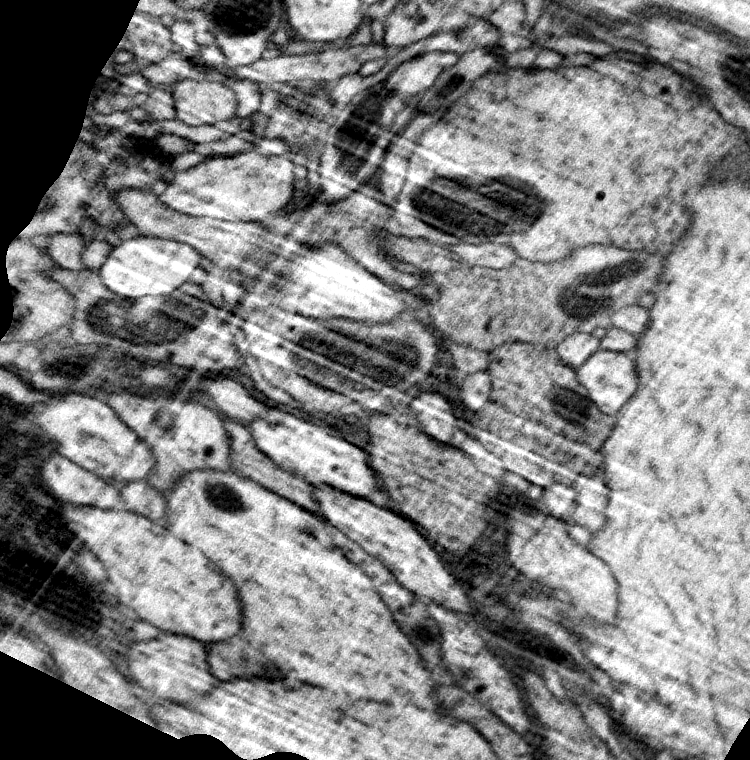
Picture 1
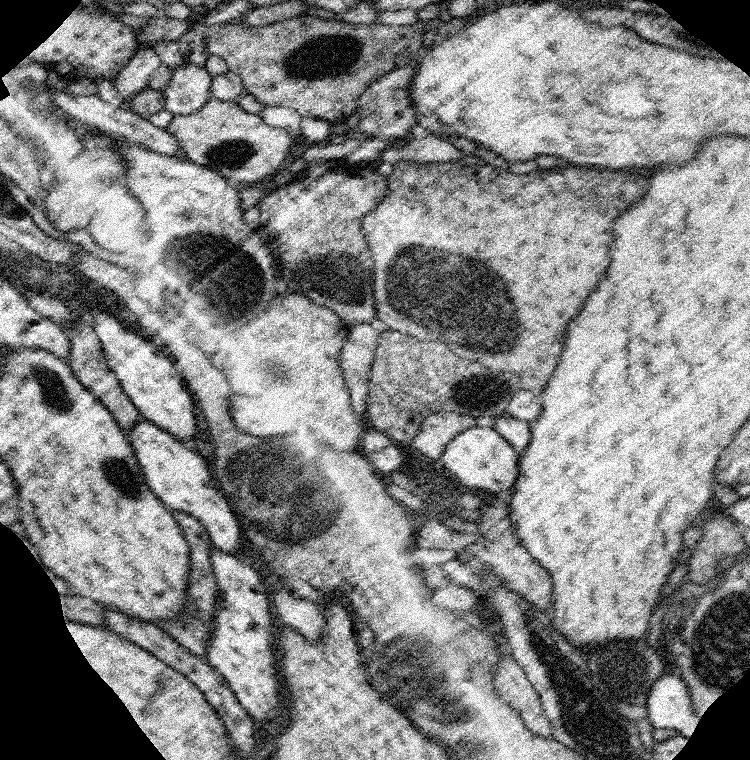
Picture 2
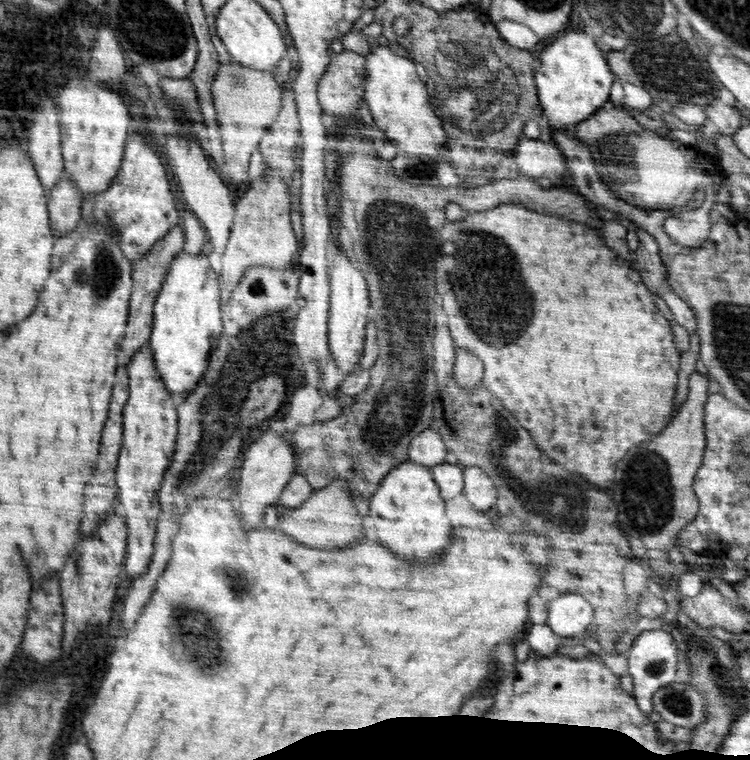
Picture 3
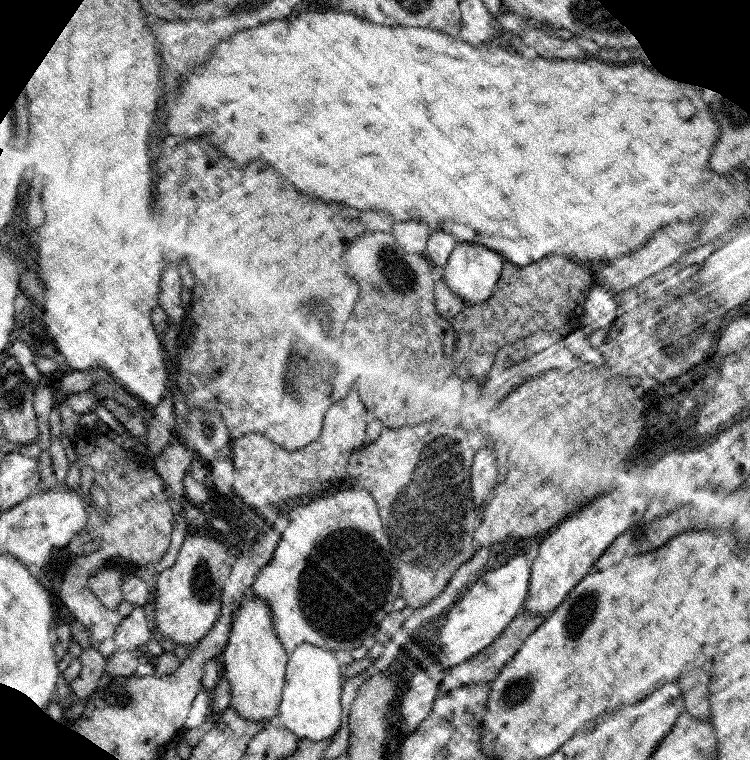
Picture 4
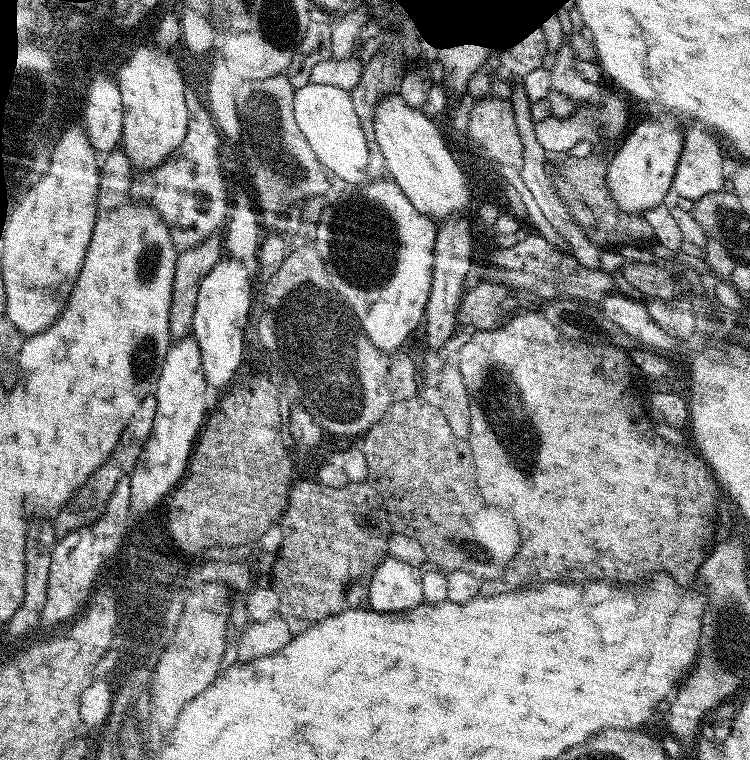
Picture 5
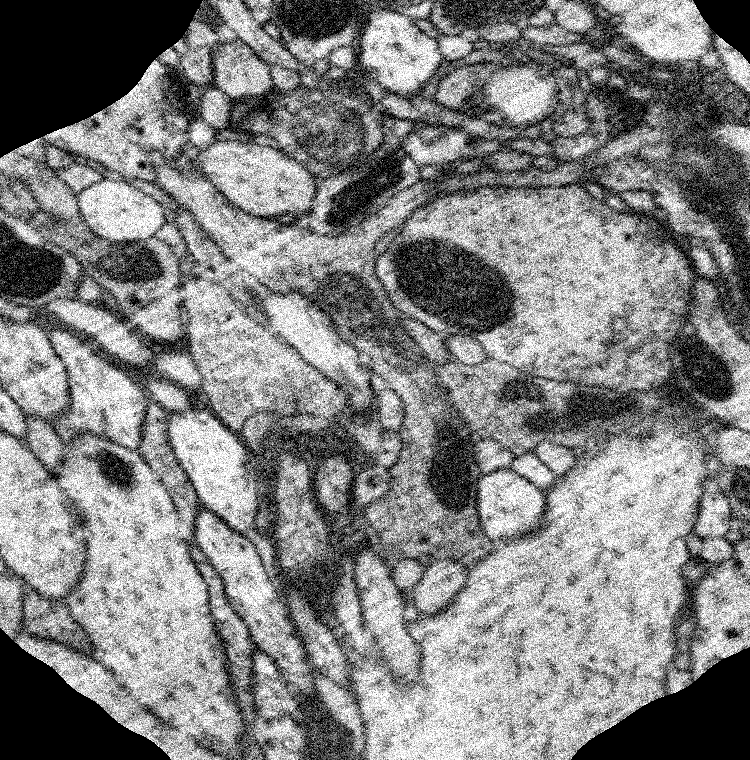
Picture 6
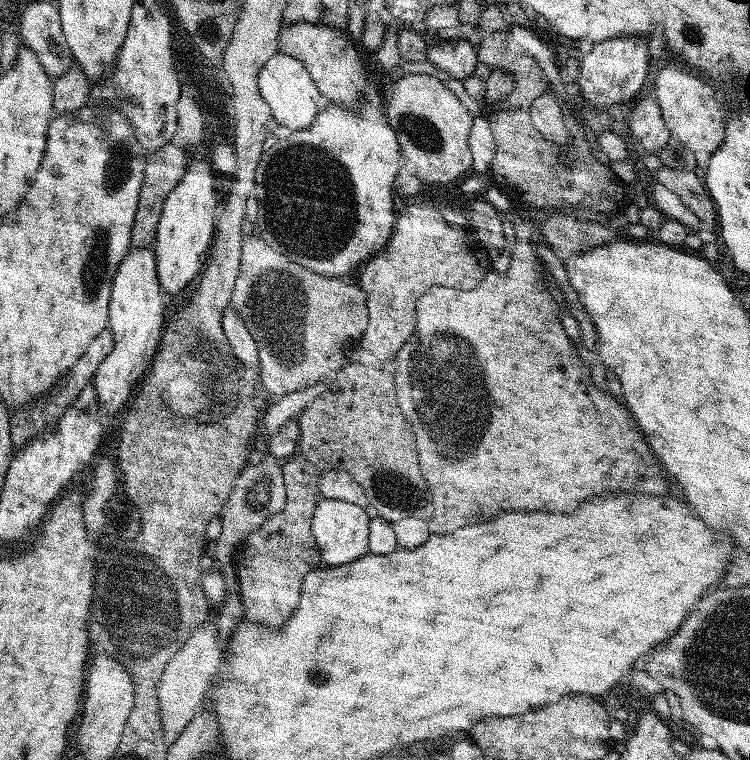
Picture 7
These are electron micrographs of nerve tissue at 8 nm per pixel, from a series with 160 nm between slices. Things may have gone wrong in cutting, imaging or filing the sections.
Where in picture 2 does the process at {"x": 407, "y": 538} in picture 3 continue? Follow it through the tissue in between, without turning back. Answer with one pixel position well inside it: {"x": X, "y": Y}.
{"x": 477, "y": 458}

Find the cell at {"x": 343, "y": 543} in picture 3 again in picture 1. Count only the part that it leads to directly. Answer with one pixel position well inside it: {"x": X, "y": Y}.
{"x": 591, "y": 513}

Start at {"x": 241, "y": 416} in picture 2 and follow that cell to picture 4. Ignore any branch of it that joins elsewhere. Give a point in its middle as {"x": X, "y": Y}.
{"x": 484, "y": 472}

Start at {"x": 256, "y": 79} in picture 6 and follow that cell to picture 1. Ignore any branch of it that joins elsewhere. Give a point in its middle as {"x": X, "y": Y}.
{"x": 198, "y": 101}

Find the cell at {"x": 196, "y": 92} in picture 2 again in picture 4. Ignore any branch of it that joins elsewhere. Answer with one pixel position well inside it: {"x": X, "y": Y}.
{"x": 132, "y": 631}

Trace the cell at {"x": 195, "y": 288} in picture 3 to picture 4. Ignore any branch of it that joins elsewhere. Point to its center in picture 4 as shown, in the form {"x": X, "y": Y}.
{"x": 485, "y": 610}

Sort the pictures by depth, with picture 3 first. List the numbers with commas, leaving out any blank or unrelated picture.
3, 6, 1, 5, 4, 7, 2

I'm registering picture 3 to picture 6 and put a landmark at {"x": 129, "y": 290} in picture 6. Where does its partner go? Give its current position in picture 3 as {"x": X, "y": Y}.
{"x": 221, "y": 101}

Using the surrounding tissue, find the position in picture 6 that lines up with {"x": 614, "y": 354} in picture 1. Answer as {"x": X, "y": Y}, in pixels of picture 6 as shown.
{"x": 516, "y": 476}

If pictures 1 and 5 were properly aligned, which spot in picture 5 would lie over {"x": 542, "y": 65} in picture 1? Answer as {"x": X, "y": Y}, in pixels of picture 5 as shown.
{"x": 662, "y": 416}

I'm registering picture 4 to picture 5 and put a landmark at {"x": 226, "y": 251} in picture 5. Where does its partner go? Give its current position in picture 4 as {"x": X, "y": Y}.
{"x": 469, "y": 644}

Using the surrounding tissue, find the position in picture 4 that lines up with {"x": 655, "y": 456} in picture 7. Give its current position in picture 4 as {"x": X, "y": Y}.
{"x": 162, "y": 180}

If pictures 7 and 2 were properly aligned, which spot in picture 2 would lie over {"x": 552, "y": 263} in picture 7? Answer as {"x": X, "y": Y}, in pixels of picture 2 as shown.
{"x": 410, "y": 127}

